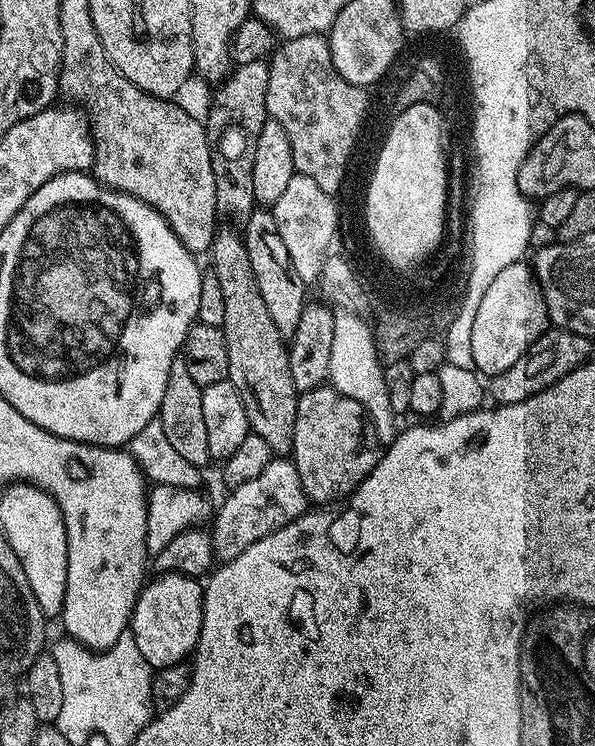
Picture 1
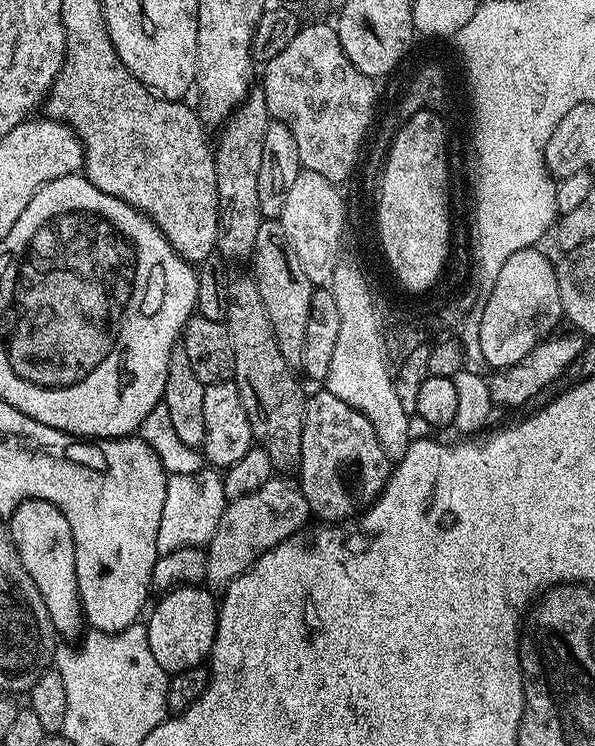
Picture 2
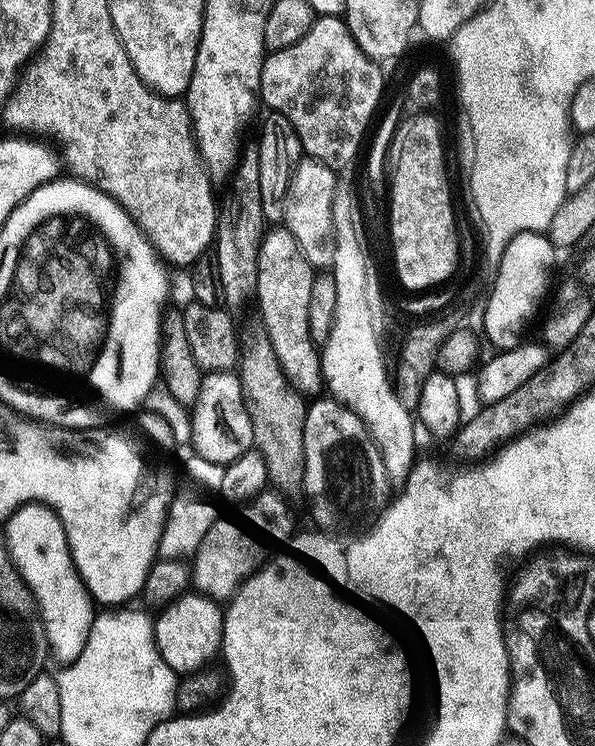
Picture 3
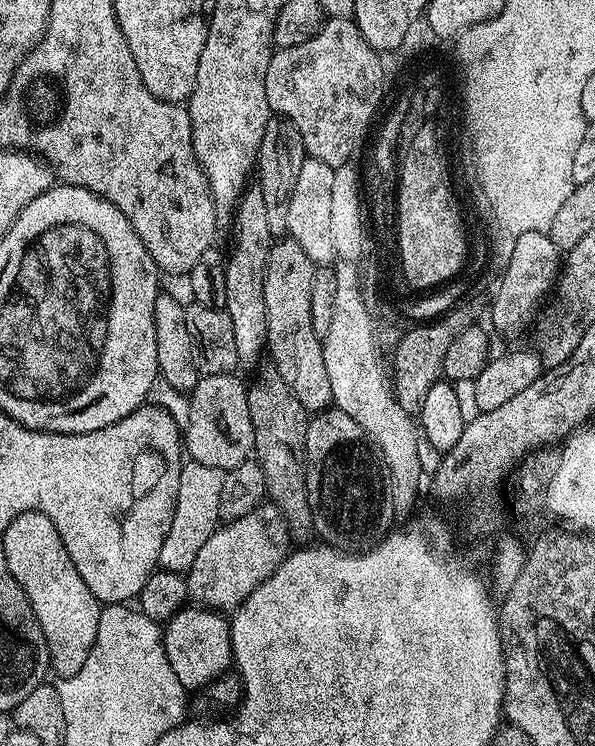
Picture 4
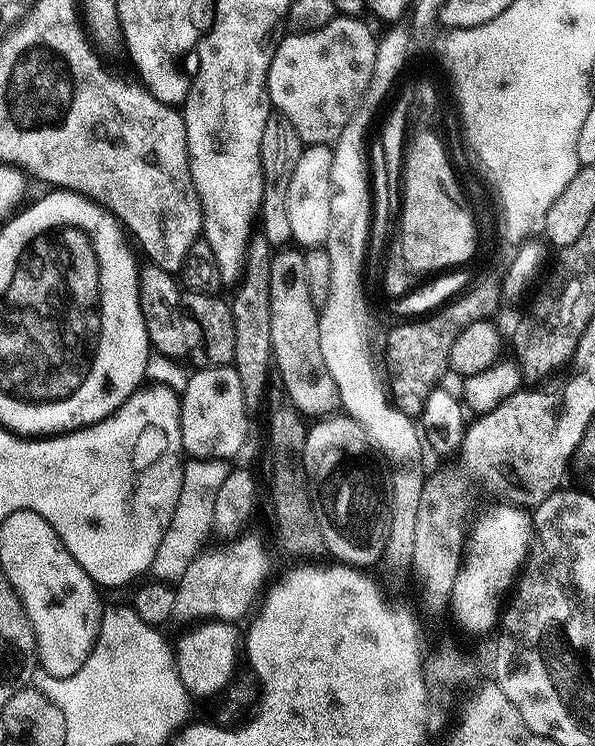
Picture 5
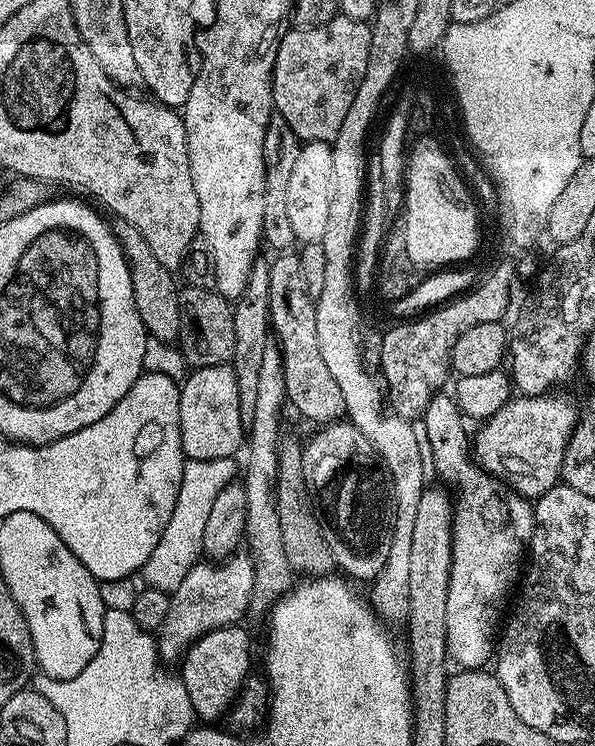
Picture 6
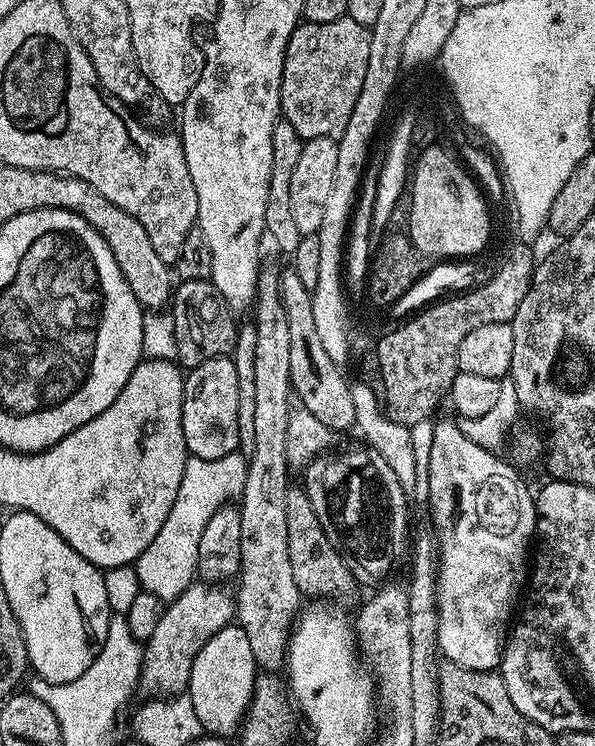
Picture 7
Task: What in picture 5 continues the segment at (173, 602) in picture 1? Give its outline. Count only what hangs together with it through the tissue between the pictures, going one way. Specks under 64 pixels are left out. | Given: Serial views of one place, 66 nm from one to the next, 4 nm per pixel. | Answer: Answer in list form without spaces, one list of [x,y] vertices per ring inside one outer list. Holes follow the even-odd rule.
[[[210,620],[199,623],[186,636],[174,644],[176,669],[186,686],[189,697],[219,697],[232,683],[236,672],[236,659],[242,656],[242,632],[235,623],[226,620]]]

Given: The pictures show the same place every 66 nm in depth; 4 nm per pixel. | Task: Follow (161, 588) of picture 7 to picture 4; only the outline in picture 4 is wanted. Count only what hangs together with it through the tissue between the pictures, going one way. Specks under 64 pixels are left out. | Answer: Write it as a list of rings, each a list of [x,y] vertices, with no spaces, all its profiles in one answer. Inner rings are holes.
[[[189,459],[180,465],[180,485],[178,498],[174,506],[174,518],[170,522],[170,530],[166,534],[166,542],[162,542],[160,568],[169,569],[181,574],[187,573],[188,567],[198,558],[198,550],[206,543],[206,538],[214,534],[221,523],[220,495],[225,469],[202,466],[196,460]]]

